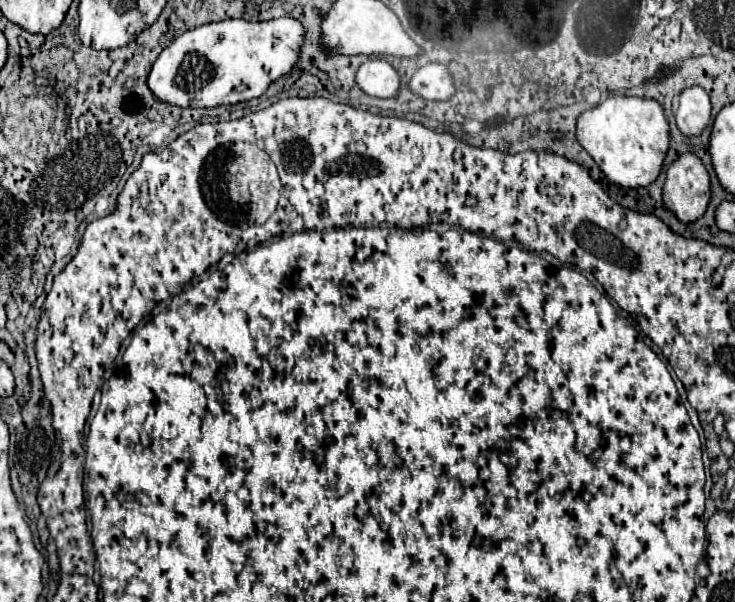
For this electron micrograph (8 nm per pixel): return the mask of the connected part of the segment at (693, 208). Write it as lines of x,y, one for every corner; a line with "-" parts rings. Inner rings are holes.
686,153
676,161
678,163
672,163
666,173
662,189
664,205
678,217
678,221
694,223
704,215
710,201
710,179
696,155

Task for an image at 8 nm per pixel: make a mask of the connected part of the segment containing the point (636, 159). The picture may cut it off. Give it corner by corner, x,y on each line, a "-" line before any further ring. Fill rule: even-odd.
612,95
604,103
594,109
584,111
576,123
576,139
578,143
590,153
590,157
598,163
602,173
608,181
620,187
646,187
656,181
660,175
670,135
668,135
668,121
664,117
662,107
654,99
640,99
640,97
626,97
626,95

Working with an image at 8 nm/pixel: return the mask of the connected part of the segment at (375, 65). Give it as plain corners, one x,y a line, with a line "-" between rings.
376,57
358,67
356,85
370,97
394,97
400,87
400,77
386,59

